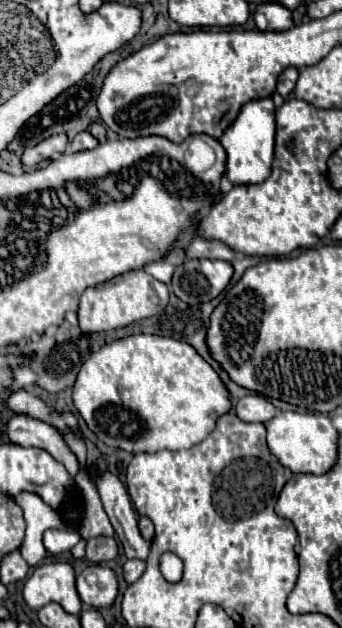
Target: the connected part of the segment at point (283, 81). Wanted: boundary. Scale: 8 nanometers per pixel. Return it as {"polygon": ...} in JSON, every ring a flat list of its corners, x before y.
{"polygon":[[288,68,280,74,278,78,278,86,276,86,276,92,282,96,282,98,288,98,296,86,296,80,298,80,298,70,296,68]]}

